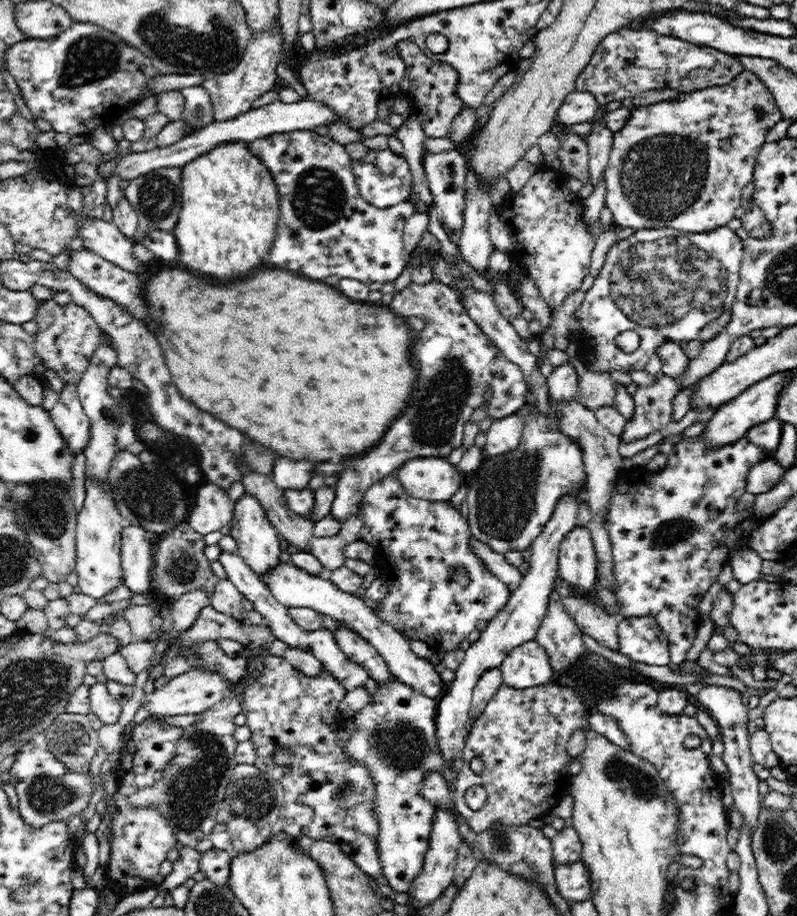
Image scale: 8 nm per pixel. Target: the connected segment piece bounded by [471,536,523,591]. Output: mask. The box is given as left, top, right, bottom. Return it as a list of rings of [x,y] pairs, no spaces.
[[[471,536],[471,543],[474,553],[483,561],[486,569],[498,578],[501,583],[506,583],[512,591],[520,584],[523,575],[519,572],[519,568],[512,566],[505,560],[504,555],[497,554],[492,551],[488,544],[484,544]]]

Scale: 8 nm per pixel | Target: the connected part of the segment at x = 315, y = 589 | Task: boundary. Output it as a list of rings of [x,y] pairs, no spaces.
[[[286,563],[280,565],[270,579],[262,578],[262,581],[266,582],[270,593],[286,609],[312,608],[316,613],[338,620],[339,628],[333,632],[336,644],[352,662],[359,664],[368,672],[368,677],[375,680],[378,687],[393,680],[409,685],[414,691],[428,698],[440,700],[447,694],[448,684],[442,682],[432,661],[417,656],[410,649],[408,639],[394,626],[380,620],[377,613],[367,606],[362,598],[340,591],[332,582],[322,579],[320,575],[309,574]]]

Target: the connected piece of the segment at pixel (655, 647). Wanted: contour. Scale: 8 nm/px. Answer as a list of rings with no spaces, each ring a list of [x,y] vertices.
[[[653,618],[621,619],[617,635],[619,652],[632,661],[650,666],[666,666],[671,662],[668,637]]]

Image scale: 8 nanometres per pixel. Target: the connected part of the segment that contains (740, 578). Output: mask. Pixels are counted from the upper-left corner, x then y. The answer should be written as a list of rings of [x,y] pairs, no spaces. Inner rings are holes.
[[[746,541],[738,542],[730,561],[734,579],[742,585],[759,580],[762,561],[763,559],[758,556],[758,552],[752,551]]]

